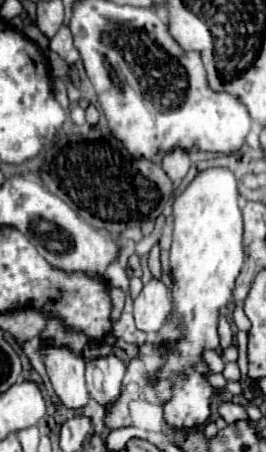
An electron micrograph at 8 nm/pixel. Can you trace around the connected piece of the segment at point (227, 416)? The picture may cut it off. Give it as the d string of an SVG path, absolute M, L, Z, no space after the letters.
M220 403L218 405L218 413L224 417L226 423L236 423L238 419L246 419L246 411L242 405L236 405L236 403Z

